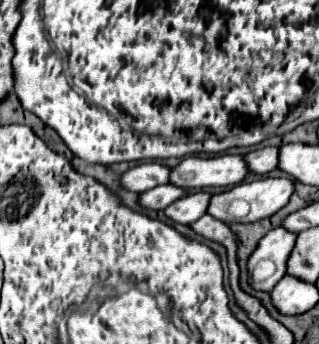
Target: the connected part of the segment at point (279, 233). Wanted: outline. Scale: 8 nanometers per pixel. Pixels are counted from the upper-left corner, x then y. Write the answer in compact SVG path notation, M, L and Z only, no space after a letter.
M283 226L275 228L275 230L271 230L267 236L263 236L263 240L261 240L259 246L255 248L255 252L249 256L249 272L253 272L255 264L257 264L259 260L265 260L265 258L275 262L277 272L275 272L269 280L265 280L265 282L253 282L253 280L249 280L251 288L263 290L263 292L271 292L271 290L273 290L273 286L275 286L275 284L285 276L285 272L287 272L287 258L289 258L289 254L291 254L293 246L295 246L295 238L297 238L297 236L295 236L293 232L287 232Z

